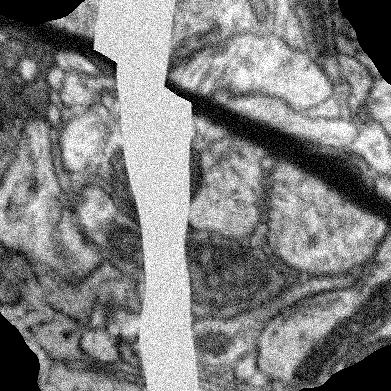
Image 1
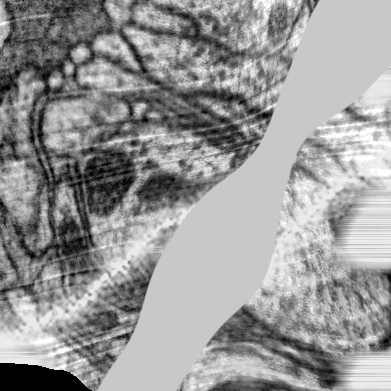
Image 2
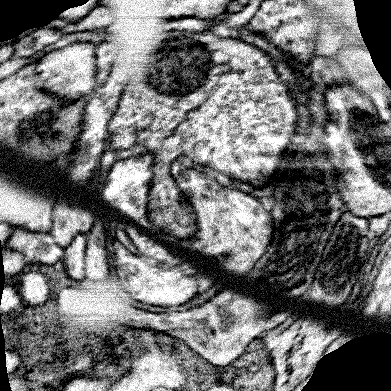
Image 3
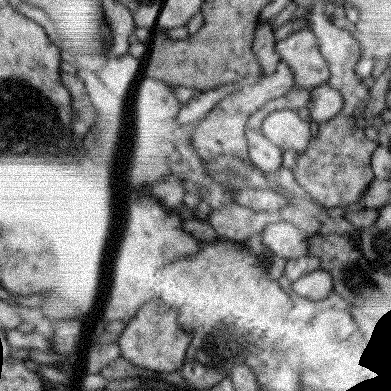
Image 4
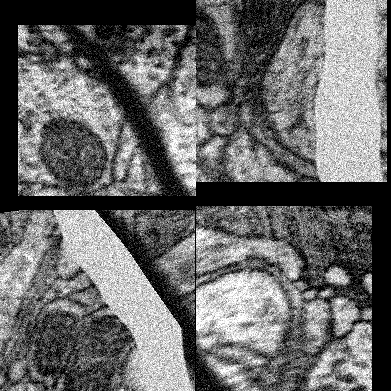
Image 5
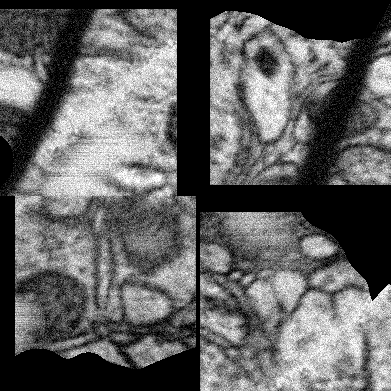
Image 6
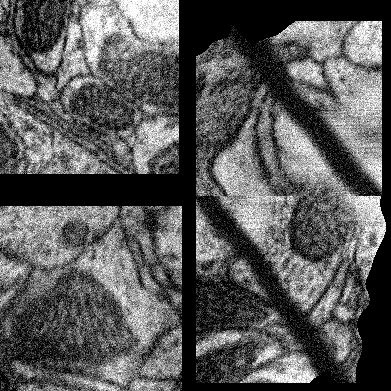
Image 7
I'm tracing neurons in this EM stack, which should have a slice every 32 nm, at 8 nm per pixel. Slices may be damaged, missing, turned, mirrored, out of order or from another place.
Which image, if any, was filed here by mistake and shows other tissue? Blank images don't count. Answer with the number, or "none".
4

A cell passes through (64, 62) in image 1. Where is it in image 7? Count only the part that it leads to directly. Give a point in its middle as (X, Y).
(305, 70)

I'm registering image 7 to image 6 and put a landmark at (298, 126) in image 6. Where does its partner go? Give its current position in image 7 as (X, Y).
(40, 61)

